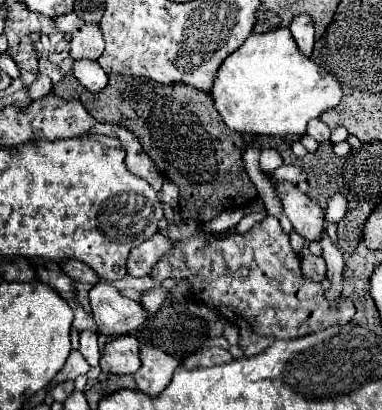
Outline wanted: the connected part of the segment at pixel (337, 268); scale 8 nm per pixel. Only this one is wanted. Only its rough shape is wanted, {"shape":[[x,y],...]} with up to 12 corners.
{"shape":[[328,233],[320,239],[322,257],[332,283],[330,299],[342,293],[344,259]]}

